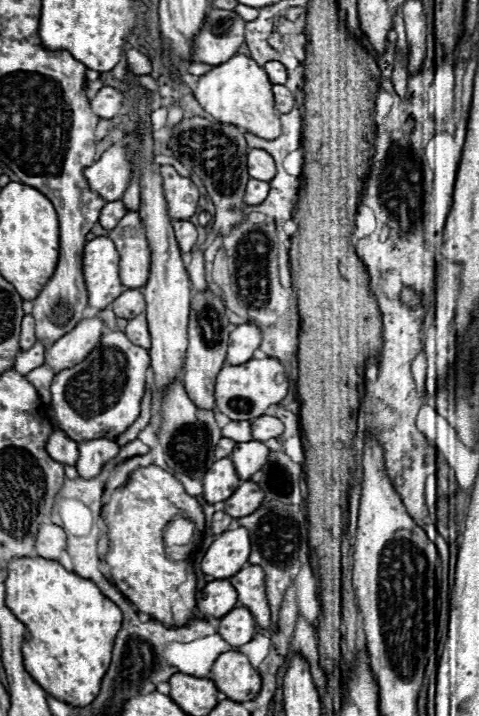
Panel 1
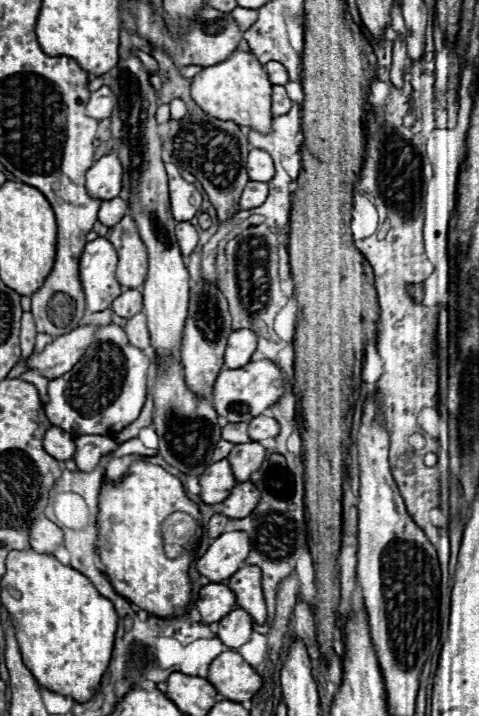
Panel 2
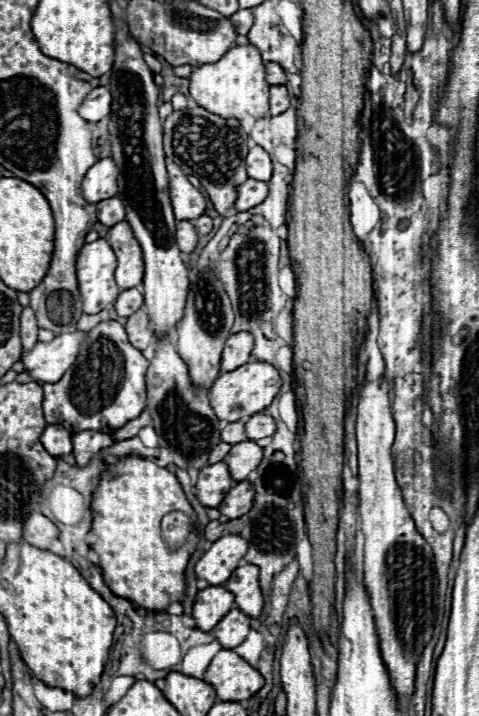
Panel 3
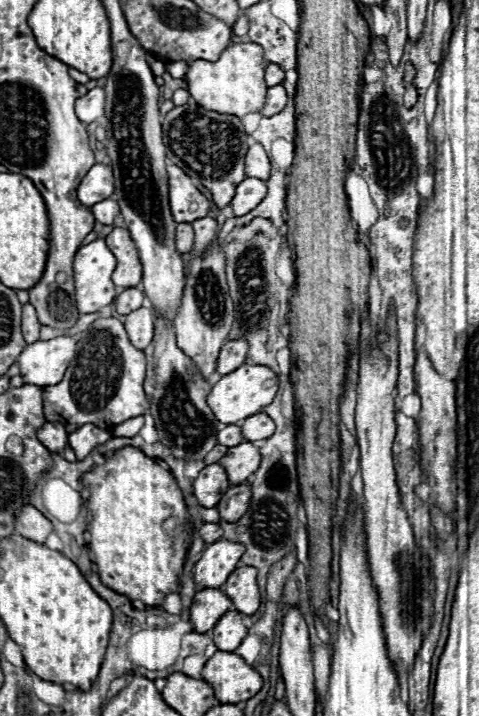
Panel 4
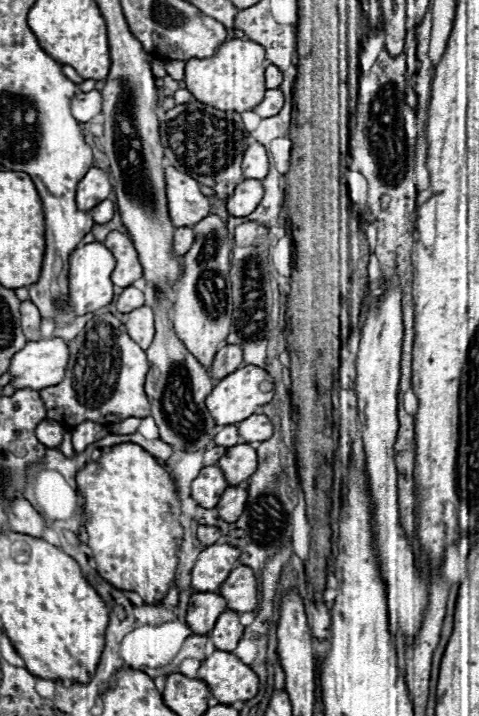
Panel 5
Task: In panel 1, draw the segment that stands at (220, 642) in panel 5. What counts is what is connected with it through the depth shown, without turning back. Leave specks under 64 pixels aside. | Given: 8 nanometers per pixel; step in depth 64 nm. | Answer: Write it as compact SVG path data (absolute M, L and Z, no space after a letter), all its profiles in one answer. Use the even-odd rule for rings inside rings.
M234 608L226 616L220 618L218 634L230 646L242 646L250 642L256 634L256 620L248 608Z

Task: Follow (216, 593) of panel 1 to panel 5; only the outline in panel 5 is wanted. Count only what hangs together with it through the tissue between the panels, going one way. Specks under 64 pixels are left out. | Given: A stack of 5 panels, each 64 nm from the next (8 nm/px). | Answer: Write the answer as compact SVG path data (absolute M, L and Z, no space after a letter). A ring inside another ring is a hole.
M196 592L190 598L190 606L186 612L186 624L192 630L192 634L196 636L204 636L208 634L218 616L228 610L226 608L226 600L214 592Z

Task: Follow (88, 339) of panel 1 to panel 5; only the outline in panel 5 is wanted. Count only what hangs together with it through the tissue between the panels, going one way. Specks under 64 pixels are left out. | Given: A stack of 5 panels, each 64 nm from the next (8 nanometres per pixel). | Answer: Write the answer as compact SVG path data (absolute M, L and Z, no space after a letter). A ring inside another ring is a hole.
M60 338L28 342L16 356L8 368L10 386L14 390L30 388L44 390L48 386L56 386L64 378L64 368L68 364L68 344Z

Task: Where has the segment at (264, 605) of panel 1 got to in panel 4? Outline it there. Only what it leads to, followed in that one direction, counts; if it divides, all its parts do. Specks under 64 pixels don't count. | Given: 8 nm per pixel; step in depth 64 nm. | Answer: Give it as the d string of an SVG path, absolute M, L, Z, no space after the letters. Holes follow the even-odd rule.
M252 566L236 568L224 584L224 594L232 600L234 608L240 614L254 614L260 608L256 568L252 568Z

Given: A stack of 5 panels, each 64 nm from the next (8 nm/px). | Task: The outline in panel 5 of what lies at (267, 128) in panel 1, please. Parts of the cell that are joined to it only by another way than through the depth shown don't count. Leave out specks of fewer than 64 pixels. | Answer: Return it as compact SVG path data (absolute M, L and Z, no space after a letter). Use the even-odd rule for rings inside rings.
M230 38L222 42L210 58L190 58L184 70L186 88L202 104L212 104L220 110L246 112L264 98L264 48L252 40Z

